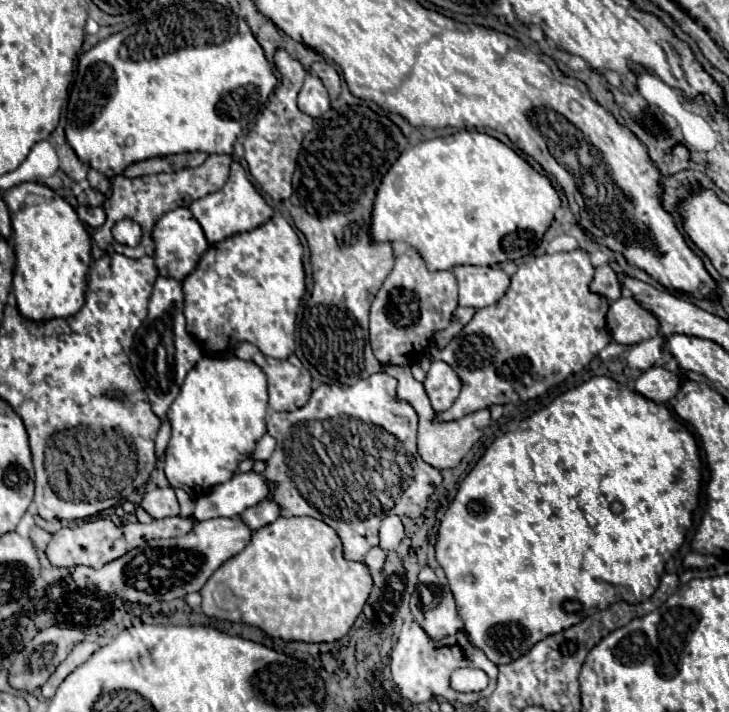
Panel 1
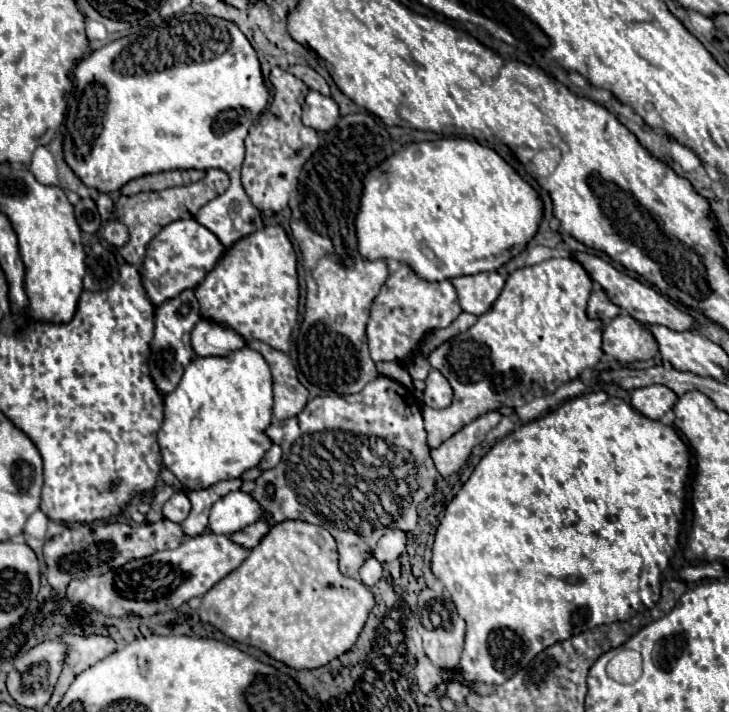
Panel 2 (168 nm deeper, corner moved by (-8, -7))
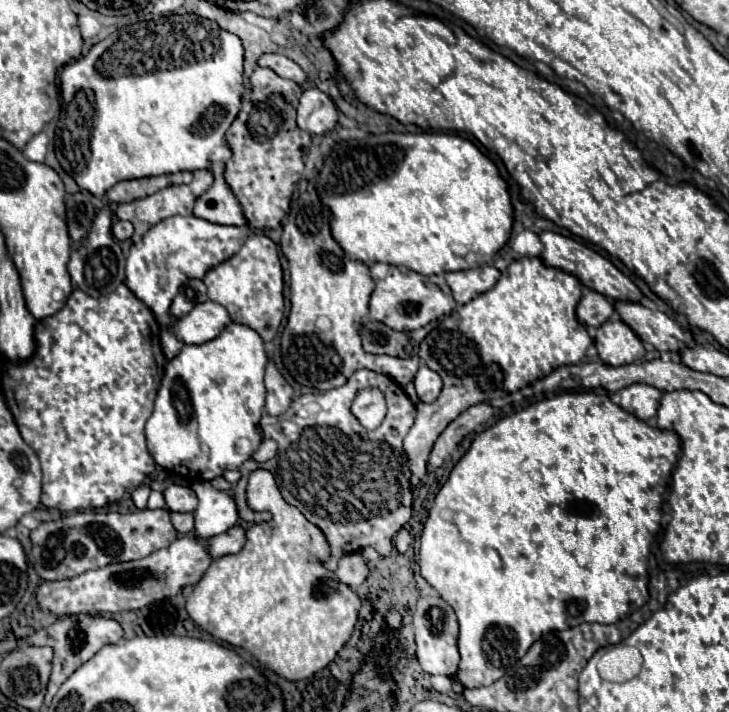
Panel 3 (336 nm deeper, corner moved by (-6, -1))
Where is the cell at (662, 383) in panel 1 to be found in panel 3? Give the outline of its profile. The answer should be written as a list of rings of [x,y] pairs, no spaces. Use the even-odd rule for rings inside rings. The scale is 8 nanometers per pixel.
[[[630,384],[620,390],[620,408],[634,414],[638,420],[652,422],[658,410],[662,392],[646,384]]]

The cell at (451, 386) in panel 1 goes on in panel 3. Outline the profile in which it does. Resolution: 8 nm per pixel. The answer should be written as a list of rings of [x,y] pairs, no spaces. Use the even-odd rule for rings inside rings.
[[[422,364],[418,368],[418,374],[414,376],[414,386],[422,402],[434,402],[442,390],[442,378]]]

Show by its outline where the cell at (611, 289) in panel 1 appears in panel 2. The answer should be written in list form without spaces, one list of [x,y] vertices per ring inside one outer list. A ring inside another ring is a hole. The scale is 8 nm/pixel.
[[[594,284],[592,296],[588,300],[588,316],[590,318],[598,318],[604,322],[610,322],[612,318],[616,318],[620,314],[620,306],[612,304],[612,300],[608,300],[608,294],[604,292],[604,288],[600,288],[600,284]]]

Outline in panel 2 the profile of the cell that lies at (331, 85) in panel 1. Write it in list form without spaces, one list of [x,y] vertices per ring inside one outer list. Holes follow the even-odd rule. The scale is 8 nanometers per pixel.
[[[290,66],[288,72],[292,72],[296,78],[300,78],[310,90],[318,90],[324,96],[330,96],[330,86],[328,82],[310,66]]]

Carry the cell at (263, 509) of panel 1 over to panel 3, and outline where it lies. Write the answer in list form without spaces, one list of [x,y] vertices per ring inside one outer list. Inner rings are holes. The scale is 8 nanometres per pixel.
[[[232,526],[224,534],[212,536],[208,540],[208,552],[212,558],[220,558],[226,554],[238,554],[246,542],[246,534],[240,526]]]

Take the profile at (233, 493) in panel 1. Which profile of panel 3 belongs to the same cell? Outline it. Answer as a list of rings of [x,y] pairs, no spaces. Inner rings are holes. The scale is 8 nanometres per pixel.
[[[196,482],[192,486],[200,504],[194,510],[194,534],[200,540],[226,532],[238,522],[238,510],[232,496],[214,490],[210,482]]]

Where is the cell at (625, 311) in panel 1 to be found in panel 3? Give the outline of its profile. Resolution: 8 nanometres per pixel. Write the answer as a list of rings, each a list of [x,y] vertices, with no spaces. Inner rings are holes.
[[[622,320],[604,322],[596,332],[594,346],[600,360],[608,366],[624,366],[626,362],[638,362],[646,354],[642,340]]]

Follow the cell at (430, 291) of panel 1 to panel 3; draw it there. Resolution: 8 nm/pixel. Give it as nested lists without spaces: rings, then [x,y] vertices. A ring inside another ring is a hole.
[[[392,266],[388,276],[376,280],[376,288],[370,298],[370,318],[384,322],[394,330],[412,332],[428,322],[438,320],[456,310],[456,302],[452,292],[444,280],[444,276],[422,276],[418,272],[400,272],[400,268]]]

